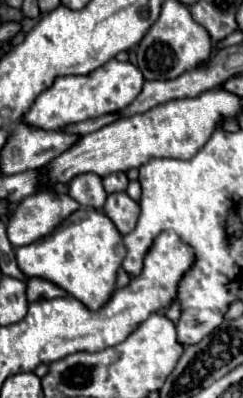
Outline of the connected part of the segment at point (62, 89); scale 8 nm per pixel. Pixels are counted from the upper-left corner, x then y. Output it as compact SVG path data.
M109 59L103 67L97 67L89 75L57 77L53 85L35 99L33 107L25 115L25 121L35 123L35 127L47 127L59 131L69 123L79 123L85 119L95 119L99 115L119 111L139 95L139 91L143 89L143 81L145 79L141 71L133 63L129 61L121 63L117 59Z

